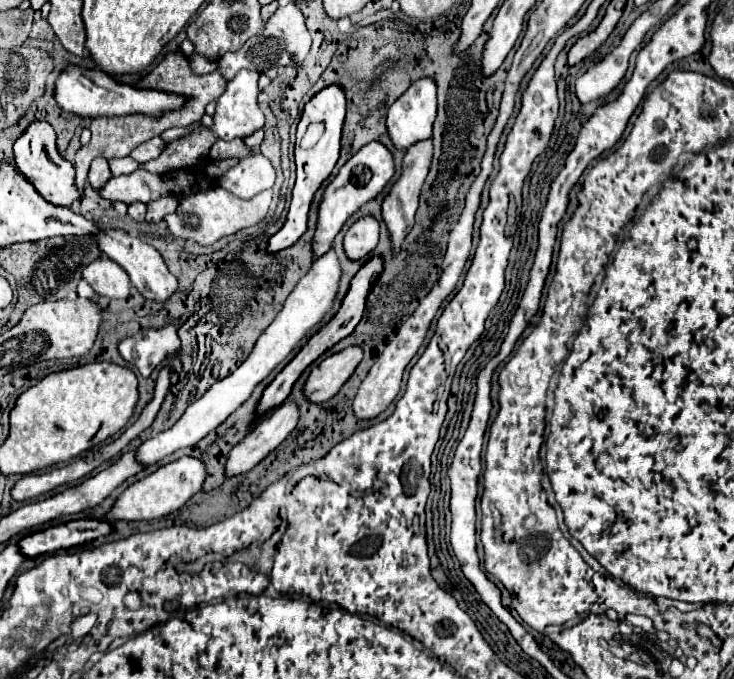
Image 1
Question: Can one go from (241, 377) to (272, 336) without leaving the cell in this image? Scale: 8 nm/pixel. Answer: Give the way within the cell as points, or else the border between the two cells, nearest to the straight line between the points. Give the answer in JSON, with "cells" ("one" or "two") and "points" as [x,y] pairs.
{"cells":"one","points":[[259,357]]}

